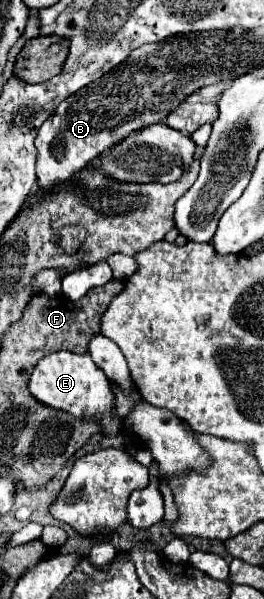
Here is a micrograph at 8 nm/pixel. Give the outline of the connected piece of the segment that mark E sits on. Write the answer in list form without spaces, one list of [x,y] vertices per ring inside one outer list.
[[[54,352],[48,358],[42,358],[28,384],[32,396],[36,396],[40,402],[74,414],[76,418],[82,416],[94,416],[102,422],[102,432],[112,434],[122,428],[122,420],[112,414],[114,408],[114,394],[110,390],[110,382],[106,374],[92,362],[90,354],[72,354],[72,352]]]

